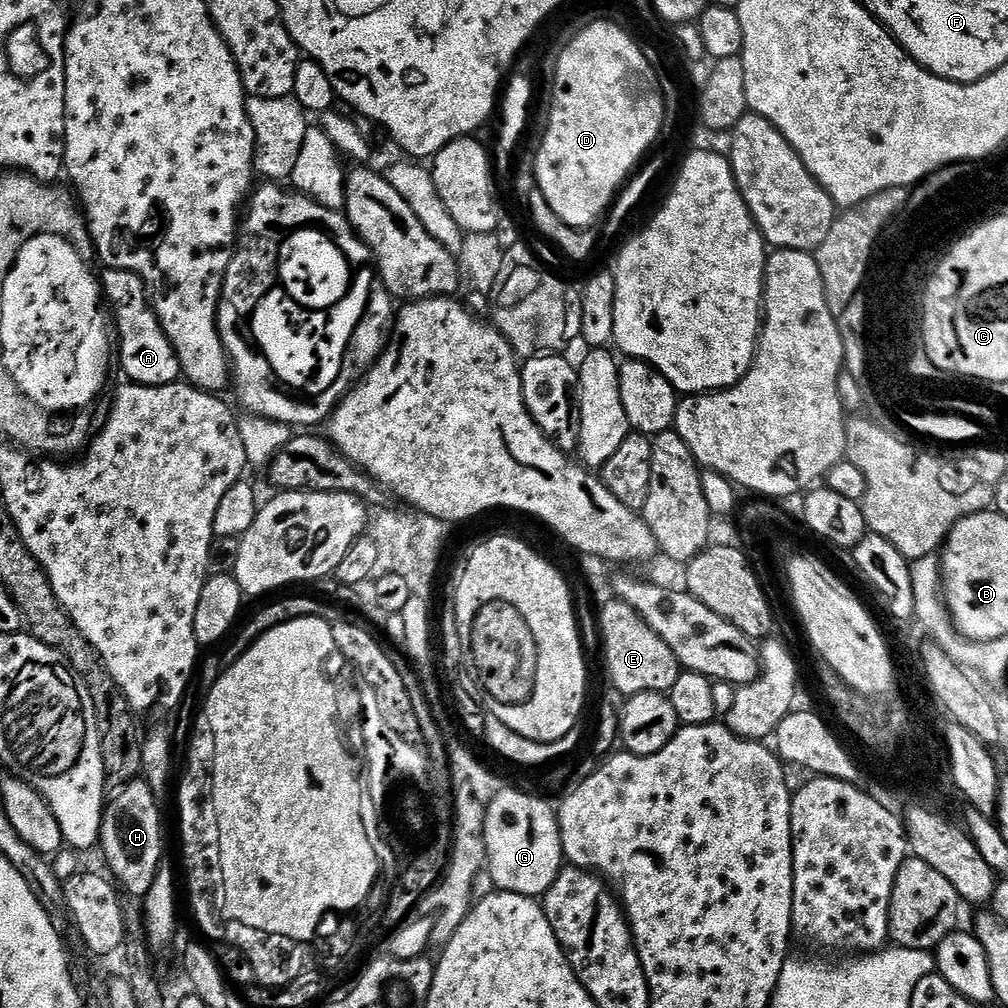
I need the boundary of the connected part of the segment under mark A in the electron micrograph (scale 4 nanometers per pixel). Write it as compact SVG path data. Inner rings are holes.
M105 267L103 271L103 299L114 317L115 335L118 337L118 364L121 369L124 367L124 372L128 375L125 377L133 384L145 384L146 386L177 383L181 379L182 373L176 357L176 350L160 325L160 320L156 317L156 311L152 309L152 303L148 300L148 291L142 278L125 268Z

